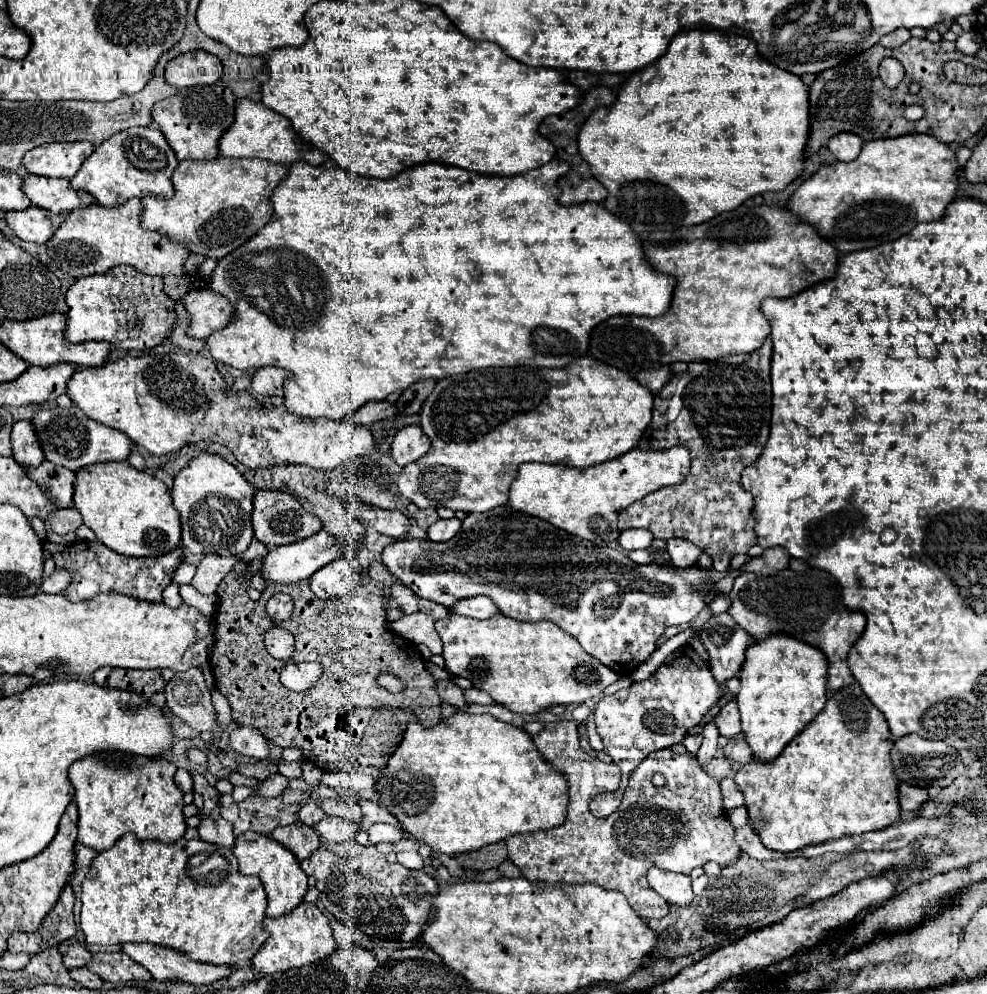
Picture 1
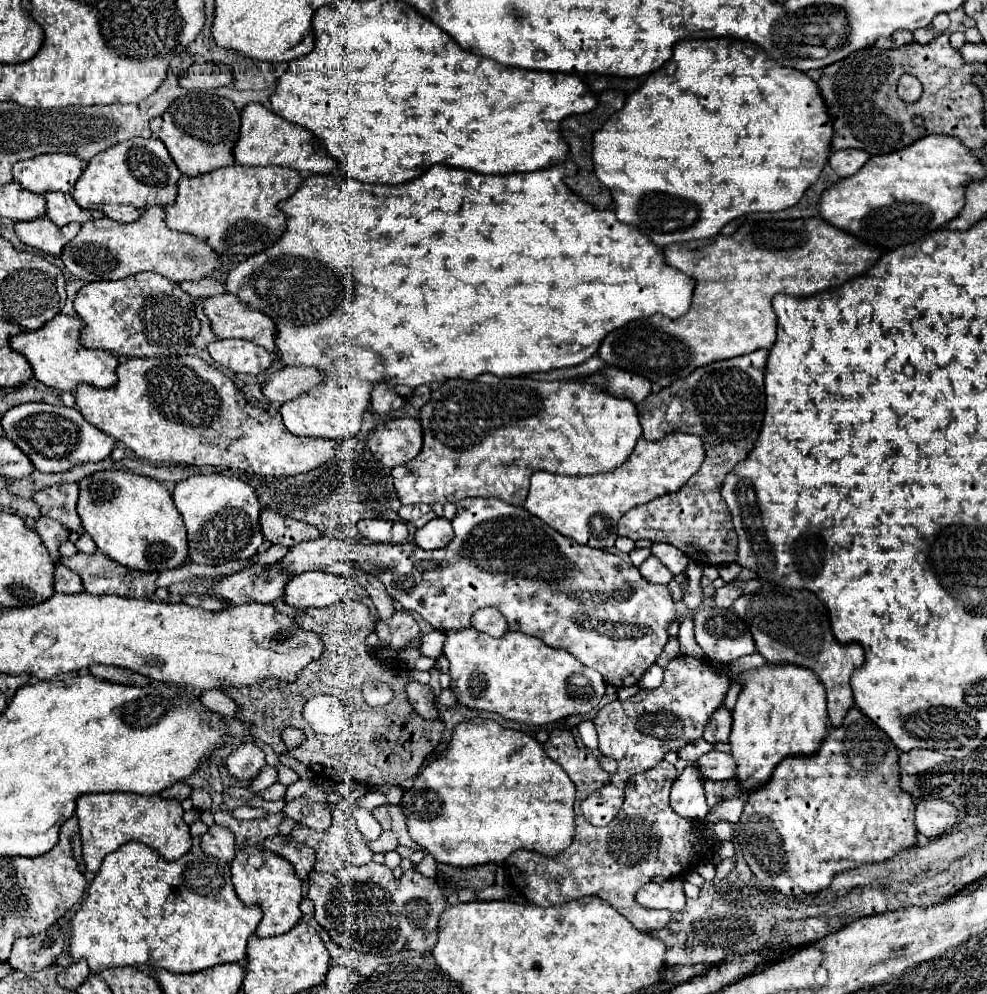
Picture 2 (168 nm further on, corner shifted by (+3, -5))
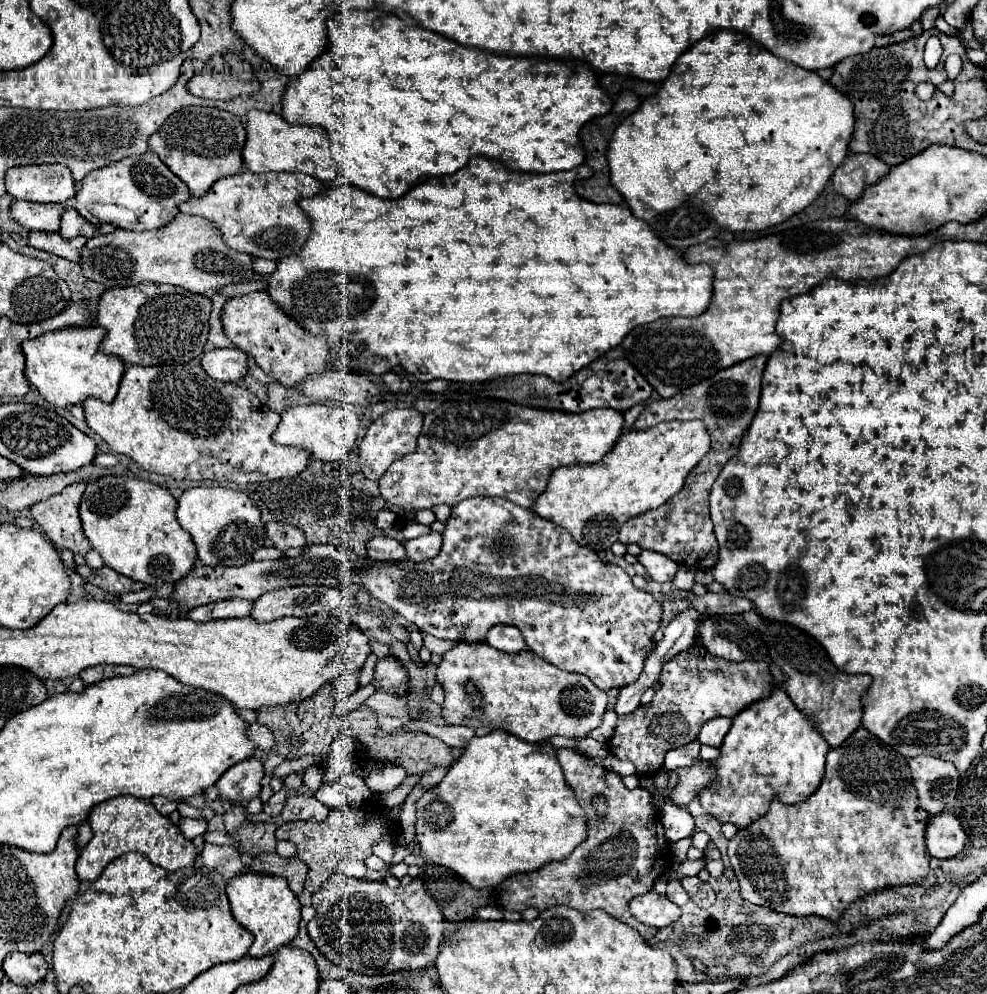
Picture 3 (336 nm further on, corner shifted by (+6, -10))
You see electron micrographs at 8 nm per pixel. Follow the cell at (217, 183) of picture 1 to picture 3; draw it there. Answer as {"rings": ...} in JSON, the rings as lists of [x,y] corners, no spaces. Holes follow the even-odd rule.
{"rings":[[[240,172],[236,176],[220,178],[202,196],[192,196],[180,204],[178,210],[184,214],[196,214],[212,222],[228,248],[238,252],[248,252],[256,258],[280,260],[284,256],[300,252],[308,234],[310,222],[300,210],[298,202],[302,198],[314,196],[324,188],[324,184],[308,174],[296,172],[272,172],[272,174],[252,174]]]}

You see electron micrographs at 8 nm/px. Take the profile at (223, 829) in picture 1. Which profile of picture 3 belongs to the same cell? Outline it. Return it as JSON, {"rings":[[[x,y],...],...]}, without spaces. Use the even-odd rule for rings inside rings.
{"rings":[[[206,842],[200,856],[202,856],[204,866],[220,872],[224,880],[230,880],[244,870],[240,852],[234,846],[216,846],[216,844]]]}

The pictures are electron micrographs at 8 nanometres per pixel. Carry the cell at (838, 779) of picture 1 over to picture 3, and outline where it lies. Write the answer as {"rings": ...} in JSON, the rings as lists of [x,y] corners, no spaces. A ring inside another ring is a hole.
{"rings":[[[858,728],[840,748],[830,748],[828,756],[826,756],[826,772],[824,772],[824,780],[820,784],[820,788],[808,796],[808,800],[800,802],[800,804],[784,804],[780,802],[780,798],[772,800],[770,810],[754,820],[748,828],[740,828],[738,834],[730,840],[728,844],[728,856],[730,856],[730,864],[740,880],[740,892],[742,898],[748,900],[750,904],[758,904],[758,906],[766,906],[770,910],[776,912],[786,912],[786,914],[794,914],[794,916],[808,916],[808,914],[816,914],[816,916],[824,916],[828,920],[836,920],[840,916],[840,912],[844,912],[844,908],[868,894],[874,892],[878,888],[886,888],[886,886],[900,886],[900,884],[920,884],[920,880],[928,874],[928,850],[924,844],[924,828],[926,828],[926,820],[930,818],[930,814],[926,810],[922,810],[916,802],[916,790],[912,786],[910,780],[910,768],[908,768],[908,760],[904,756],[900,756],[894,748],[882,744],[876,736],[872,736],[866,728]]]}

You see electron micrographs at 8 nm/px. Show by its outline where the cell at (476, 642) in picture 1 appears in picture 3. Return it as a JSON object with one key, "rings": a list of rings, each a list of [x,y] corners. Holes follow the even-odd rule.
{"rings":[[[458,642],[452,650],[442,654],[442,662],[436,668],[436,678],[446,692],[446,700],[442,704],[442,716],[448,724],[460,726],[492,726],[506,730],[526,742],[546,742],[550,736],[568,736],[582,738],[588,736],[590,730],[598,728],[602,722],[602,714],[606,712],[608,696],[600,692],[588,680],[588,676],[580,676],[574,672],[564,672],[544,658],[532,654],[532,650],[522,650],[516,654],[508,654],[492,648],[490,644],[468,644]]]}

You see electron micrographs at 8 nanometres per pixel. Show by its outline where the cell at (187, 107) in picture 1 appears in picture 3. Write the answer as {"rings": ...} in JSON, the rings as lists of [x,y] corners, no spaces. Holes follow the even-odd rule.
{"rings":[[[188,106],[172,114],[148,140],[150,150],[158,154],[194,196],[202,196],[218,178],[244,172],[244,142],[246,132],[238,116],[206,106]]]}

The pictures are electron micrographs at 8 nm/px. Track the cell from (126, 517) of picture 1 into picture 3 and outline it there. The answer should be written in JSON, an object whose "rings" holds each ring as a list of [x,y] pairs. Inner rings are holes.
{"rings":[[[104,476],[94,482],[90,482],[84,490],[82,502],[80,502],[80,520],[82,530],[86,538],[90,540],[92,548],[102,556],[106,566],[114,568],[116,572],[144,582],[148,586],[162,586],[162,584],[174,584],[180,578],[184,578],[194,562],[196,562],[196,548],[190,538],[190,534],[178,524],[176,520],[176,500],[172,494],[152,482],[138,480],[134,476]]]}

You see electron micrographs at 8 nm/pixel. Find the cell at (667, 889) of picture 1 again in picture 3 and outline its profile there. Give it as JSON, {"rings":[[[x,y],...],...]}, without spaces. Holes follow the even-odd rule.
{"rings":[[[652,890],[632,898],[630,912],[636,920],[648,926],[656,926],[656,928],[664,928],[680,918],[680,908],[672,904],[666,896],[660,896]]]}

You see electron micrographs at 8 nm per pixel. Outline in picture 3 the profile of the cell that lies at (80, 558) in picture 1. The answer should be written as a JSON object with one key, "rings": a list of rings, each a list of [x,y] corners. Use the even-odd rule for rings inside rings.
{"rings":[[[84,564],[84,566],[78,566],[76,572],[82,576],[82,580],[96,584],[96,586],[104,588],[110,594],[128,594],[128,592],[138,592],[138,590],[144,588],[142,582],[130,580],[128,576],[122,576],[122,574],[118,574],[116,570],[112,570],[108,566],[102,566],[102,568],[94,570],[94,568]]]}

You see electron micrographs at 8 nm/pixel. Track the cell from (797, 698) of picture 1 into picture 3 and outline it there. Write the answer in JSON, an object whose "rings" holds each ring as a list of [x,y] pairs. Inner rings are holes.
{"rings":[[[774,688],[770,696],[752,702],[732,718],[732,728],[720,746],[720,758],[714,762],[718,766],[718,776],[704,792],[700,792],[700,804],[720,822],[732,822],[738,828],[744,828],[758,816],[766,814],[774,796],[786,804],[796,804],[808,798],[822,782],[826,752],[828,744],[822,740],[820,732],[816,732],[816,724],[812,724],[796,704],[792,704],[790,696],[782,688]]]}

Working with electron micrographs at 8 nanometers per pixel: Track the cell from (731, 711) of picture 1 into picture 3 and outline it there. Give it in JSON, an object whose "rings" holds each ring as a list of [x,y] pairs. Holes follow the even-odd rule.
{"rings":[[[712,718],[712,720],[708,720],[698,734],[700,744],[708,744],[708,746],[718,748],[722,744],[724,736],[730,730],[730,724],[732,724],[732,718]]]}

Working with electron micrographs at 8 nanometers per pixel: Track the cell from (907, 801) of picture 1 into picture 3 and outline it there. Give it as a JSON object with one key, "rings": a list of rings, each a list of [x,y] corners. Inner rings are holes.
{"rings":[[[952,812],[930,816],[926,824],[926,848],[934,858],[952,858],[966,844],[966,832]]]}

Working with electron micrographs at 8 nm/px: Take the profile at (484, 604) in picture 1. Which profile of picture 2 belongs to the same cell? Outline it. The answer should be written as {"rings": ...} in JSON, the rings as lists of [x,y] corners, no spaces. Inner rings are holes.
{"rings":[[[493,607],[477,611],[475,617],[473,617],[473,627],[477,631],[483,631],[483,633],[493,635],[493,637],[503,637],[509,631],[505,617]]]}

